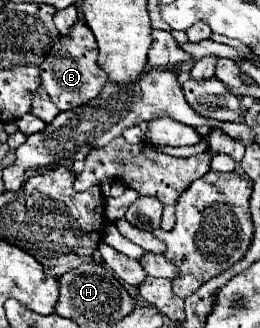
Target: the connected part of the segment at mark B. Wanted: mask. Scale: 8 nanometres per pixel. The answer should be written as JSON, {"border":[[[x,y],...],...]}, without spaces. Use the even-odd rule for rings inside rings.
{"border":[[[77,20],[67,36],[59,36],[47,58],[43,60],[41,68],[41,84],[51,96],[53,104],[59,110],[73,110],[77,106],[87,104],[93,100],[101,88],[107,84],[107,74],[97,66],[97,42],[95,36],[91,34],[91,28]]]}

